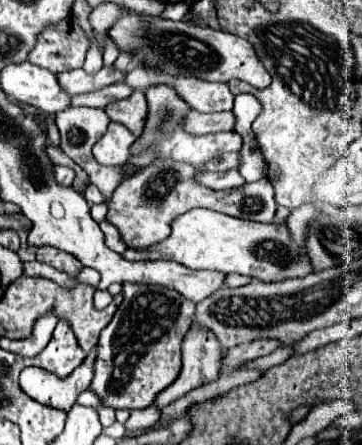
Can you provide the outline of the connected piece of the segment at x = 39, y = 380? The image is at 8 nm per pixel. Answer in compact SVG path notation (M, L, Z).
M93 348L89 358L67 378L59 378L41 368L25 368L21 372L21 388L39 404L63 410L67 414L75 404L77 396L85 392L91 384L95 352L97 348Z

